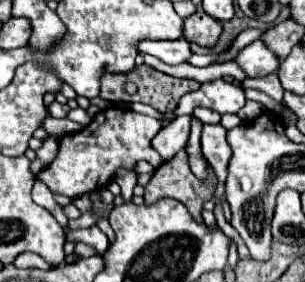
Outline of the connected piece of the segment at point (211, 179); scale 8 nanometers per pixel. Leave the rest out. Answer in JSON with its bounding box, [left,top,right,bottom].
[144,147,218,223]

